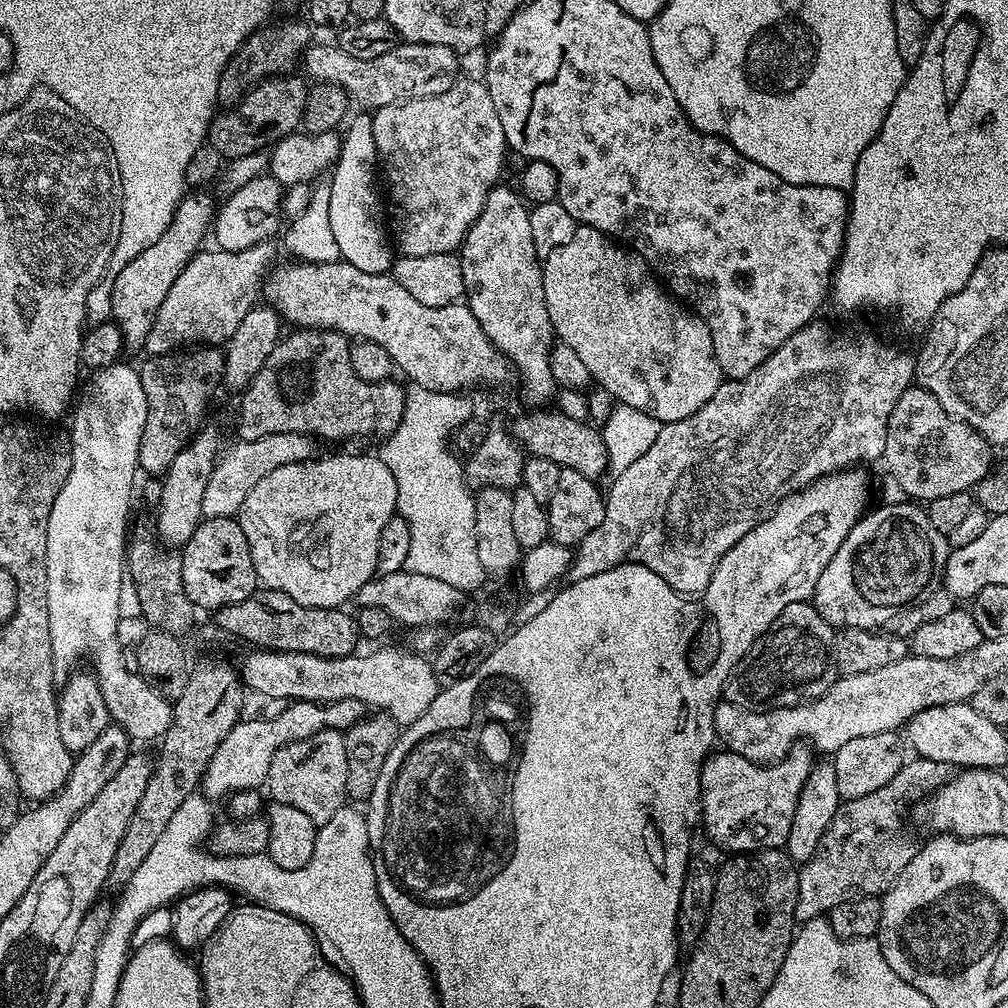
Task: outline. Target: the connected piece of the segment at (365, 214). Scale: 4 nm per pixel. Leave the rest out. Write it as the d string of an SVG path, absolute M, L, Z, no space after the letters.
M360 110L357 113L352 121L347 121L348 129L347 124L343 129L340 153L327 181L330 186L330 231L334 233L334 242L338 242L340 259L352 266L358 266L358 270L366 270L368 274L385 274L394 263L394 244L390 239L389 221L388 224L384 221L384 204L380 201L380 188L376 185L378 157L374 146L374 126L367 111Z

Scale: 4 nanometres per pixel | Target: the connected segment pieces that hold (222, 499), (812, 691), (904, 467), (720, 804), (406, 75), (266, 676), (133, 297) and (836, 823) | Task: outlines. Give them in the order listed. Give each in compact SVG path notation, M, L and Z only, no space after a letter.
M283 432L266 434L266 438L237 439L236 445L225 451L216 461L216 469L206 482L206 494L202 494L202 514L205 518L235 517L240 511L246 494L266 478L266 474L278 470L278 466L290 466L294 462L313 459L317 441L306 432Z
M799 600L786 606L786 610L782 610L782 614L778 614L778 618L774 618L772 625L764 631L762 638L754 642L754 646L748 651L746 662L740 663L728 677L722 693L723 699L751 712L793 708L796 704L817 700L820 696L826 695L828 687L835 684L838 679L832 659L833 643L834 629L822 618L822 614L818 614L815 604Z
M909 386L902 394L902 398L898 398L898 402L894 402L894 410L890 410L890 422L886 426L886 450L882 457L882 464L888 467L886 469L887 475L892 476L894 482L898 482L898 486L902 486L902 490L906 490L909 498L916 502L927 502L934 498L942 498L945 494L958 494L959 492L967 492L975 489L977 482L983 476L987 476L993 467L992 452L994 452L993 445L989 444L987 440L984 440L982 434L975 432L968 424L964 424L950 414L946 414L946 410L942 410L942 402L938 402L938 398L934 398L934 394L930 394L926 389L919 386Z
M804 742L793 746L783 760L767 766L755 764L727 750L713 751L700 771L700 815L702 829L709 841L715 847L717 844L720 848L729 848L732 854L759 852L762 848L783 849L790 838L790 826L794 826L798 794L802 794L802 786L806 786L806 778L810 778L813 763L813 749Z
M316 42L304 49L303 60L303 71L309 77L312 75L313 81L337 84L355 103L357 100L359 107L364 110L385 108L391 104L399 104L402 100L417 100L423 96L442 94L442 90L450 90L450 86L461 75L461 57L458 53L450 46L437 44L400 42L389 52L363 60L346 54L339 46L327 48Z
M386 646L368 654L355 652L342 657L324 657L314 653L280 652L277 650L256 648L250 650L240 665L240 677L247 689L252 689L268 698L286 698L287 701L312 701L329 703L344 698L356 698L367 706L378 707L385 715L395 718L397 724L407 726L413 724L430 708L430 703L440 689L436 672L431 661L421 653L406 648Z
M188 194L174 210L174 218L170 226L166 226L166 234L154 242L154 246L146 246L146 250L135 253L120 265L117 281L113 288L113 308L111 319L120 327L122 344L125 349L144 348L147 334L154 323L158 308L166 299L170 286L182 274L182 270L201 251L200 244L209 235L213 227L213 219L217 213L217 201L212 201L204 194Z
M909 759L874 794L866 798L846 800L830 822L826 834L822 834L816 853L803 861L799 869L798 902L796 919L803 922L823 917L834 910L834 906L860 896L879 897L887 892L893 882L910 866L918 844L904 833L903 800L927 797L942 787L950 778L949 765L933 760Z

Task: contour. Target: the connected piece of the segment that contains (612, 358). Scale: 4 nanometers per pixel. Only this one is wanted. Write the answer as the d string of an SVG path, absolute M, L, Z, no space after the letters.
M580 226L577 227L570 242L558 246L542 260L542 267L544 269L544 289L546 290L546 310L550 310L550 322L555 339L559 343L568 344L570 350L578 353L578 358L582 358L586 370L590 370L593 381L599 387L606 389L613 401L630 406L639 412L645 412L648 416L659 420L661 425L666 425L670 422L678 422L682 418L690 418L690 414L702 410L702 406L706 406L706 402L710 402L710 398L714 398L714 394L722 382L722 373L718 366L718 358L714 354L712 331L708 329L702 317L685 307L679 299L669 295L659 283L651 284L651 280L654 280L654 273L641 256L637 256L635 252L621 246L613 237L607 236L605 232L599 232L597 228Z

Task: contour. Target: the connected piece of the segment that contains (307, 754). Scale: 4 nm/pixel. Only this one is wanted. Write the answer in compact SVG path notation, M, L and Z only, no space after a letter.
M336 728L322 729L318 734L286 744L276 751L270 761L266 792L275 803L302 810L317 826L330 822L340 808L345 807L346 762L348 747L344 732Z

